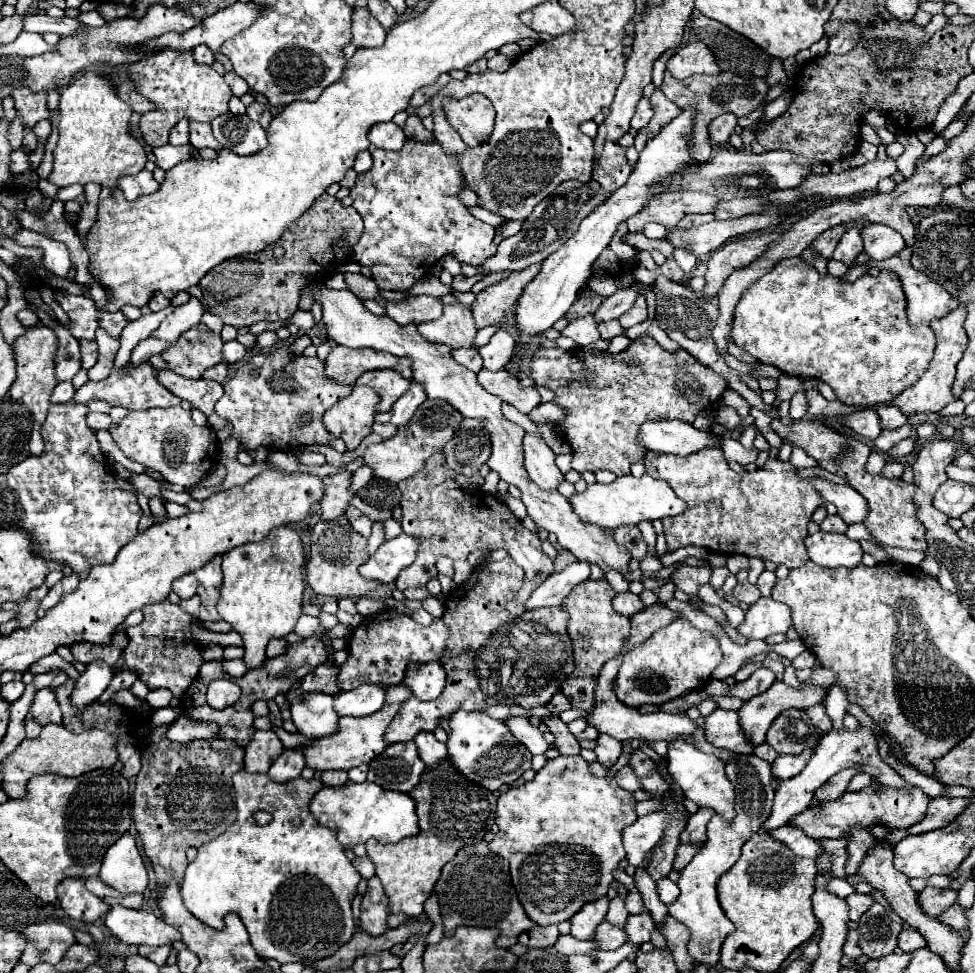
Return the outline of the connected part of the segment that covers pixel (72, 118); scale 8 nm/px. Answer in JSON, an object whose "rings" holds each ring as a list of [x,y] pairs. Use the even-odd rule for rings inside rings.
{"rings":[[[84,73],[76,77],[68,89],[60,93],[60,121],[58,121],[58,145],[54,149],[54,167],[48,177],[56,187],[68,187],[74,183],[98,183],[100,187],[118,187],[122,175],[136,175],[144,169],[146,153],[140,141],[128,135],[128,123],[132,117],[130,107],[116,95],[114,85],[96,73]]]}

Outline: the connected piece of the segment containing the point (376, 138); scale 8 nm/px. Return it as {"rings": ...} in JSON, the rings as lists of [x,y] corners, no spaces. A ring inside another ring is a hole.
{"rings":[[[388,121],[388,123],[378,123],[376,127],[372,127],[372,129],[368,131],[368,139],[370,139],[370,143],[376,145],[378,149],[398,151],[398,149],[404,145],[406,135],[404,135],[404,131],[402,131],[396,123]]]}

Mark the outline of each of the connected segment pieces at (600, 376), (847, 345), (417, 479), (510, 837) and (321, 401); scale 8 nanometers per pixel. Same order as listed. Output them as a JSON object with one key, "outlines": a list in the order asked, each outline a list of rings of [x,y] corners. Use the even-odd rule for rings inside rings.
{"outlines":[[[[650,337],[632,341],[630,347],[618,355],[608,355],[604,351],[584,353],[580,349],[564,351],[560,347],[538,349],[530,359],[530,377],[534,379],[534,383],[556,391],[554,401],[568,411],[568,417],[556,427],[574,447],[576,453],[572,457],[572,469],[580,473],[608,469],[614,475],[628,475],[630,465],[642,461],[642,447],[638,443],[642,423],[660,419],[682,419],[692,423],[696,413],[704,411],[708,405],[716,405],[726,389],[726,381],[710,367],[698,363],[688,351],[666,351]]],[[[802,257],[778,263],[770,273],[748,287],[736,305],[732,339],[760,363],[774,365],[786,375],[826,381],[834,389],[836,399],[846,405],[878,405],[892,401],[904,389],[912,387],[928,369],[936,345],[930,325],[912,327],[908,323],[904,291],[894,271],[882,271],[878,277],[862,275],[854,283],[846,283],[830,275],[820,277]]],[[[436,451],[432,459],[428,459],[424,471],[412,475],[406,481],[400,481],[398,487],[402,491],[402,519],[400,525],[404,533],[416,537],[420,541],[416,561],[400,571],[396,579],[396,589],[406,591],[410,587],[426,587],[430,579],[438,575],[436,561],[440,557],[450,559],[468,559],[468,555],[476,549],[506,549],[508,555],[526,571],[524,582],[506,609],[513,617],[524,613],[524,603],[532,595],[532,591],[552,573],[554,561],[544,555],[540,547],[540,539],[536,531],[524,529],[524,525],[512,515],[512,511],[496,497],[488,493],[464,493],[462,487],[454,481],[456,473],[446,467],[444,453]]],[[[576,755],[576,757],[556,757],[552,761],[548,761],[532,781],[524,783],[522,787],[518,789],[510,789],[506,793],[502,793],[498,797],[498,803],[496,803],[496,825],[498,825],[498,833],[494,835],[492,843],[490,843],[490,849],[496,853],[496,855],[502,855],[504,859],[510,861],[510,877],[512,877],[512,885],[518,893],[518,899],[526,911],[526,915],[536,923],[536,925],[558,925],[562,921],[568,921],[576,911],[582,909],[584,903],[588,901],[594,901],[598,897],[604,897],[608,893],[608,887],[610,883],[614,881],[612,877],[612,871],[618,867],[620,859],[626,857],[624,853],[624,847],[622,847],[622,829],[632,825],[636,821],[636,813],[634,813],[634,797],[630,791],[624,791],[616,785],[616,779],[608,779],[608,777],[594,777],[588,769],[588,763]]],[[[280,347],[274,351],[262,351],[256,353],[248,363],[244,363],[232,379],[222,383],[224,395],[216,403],[216,413],[230,421],[234,425],[234,437],[242,439],[244,449],[258,449],[268,447],[274,451],[290,451],[294,447],[306,447],[306,445],[326,445],[330,439],[334,439],[322,425],[322,415],[326,409],[330,409],[334,403],[350,395],[348,385],[334,383],[324,375],[324,363],[318,357],[296,357],[292,359],[288,347]],[[302,415],[310,415],[310,421],[302,423]]]]}

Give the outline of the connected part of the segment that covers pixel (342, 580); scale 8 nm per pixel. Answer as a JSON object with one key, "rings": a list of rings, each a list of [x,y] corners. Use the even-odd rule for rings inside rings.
{"rings":[[[346,517],[334,521],[318,521],[312,529],[310,537],[310,559],[306,565],[306,581],[314,593],[334,597],[334,599],[358,599],[376,589],[376,583],[370,583],[360,577],[358,567],[368,559],[366,555],[366,539],[352,531]]]}

